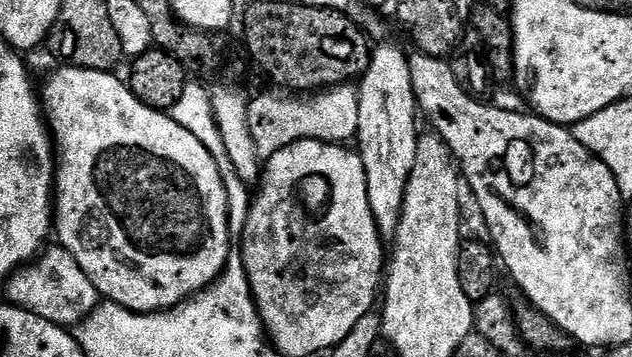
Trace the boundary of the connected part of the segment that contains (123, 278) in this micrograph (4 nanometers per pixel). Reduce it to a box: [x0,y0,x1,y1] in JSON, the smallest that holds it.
[42,65,234,315]

